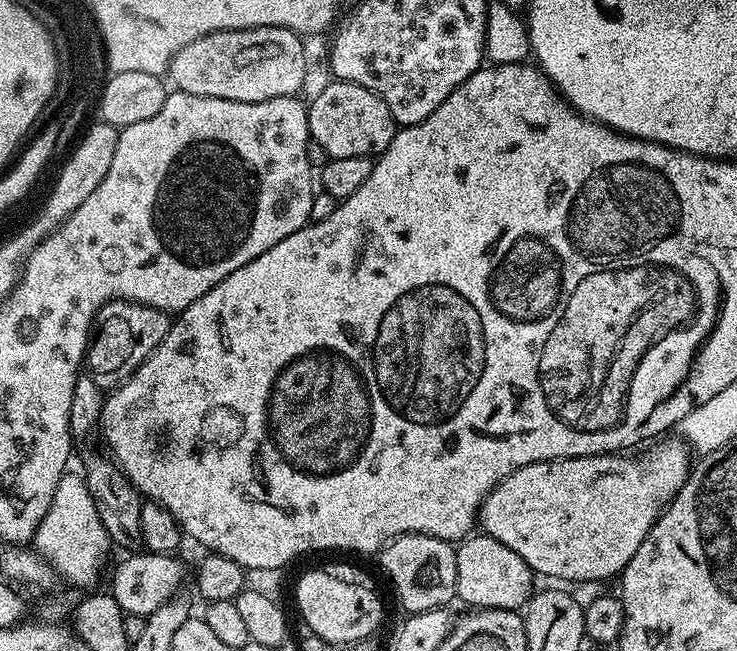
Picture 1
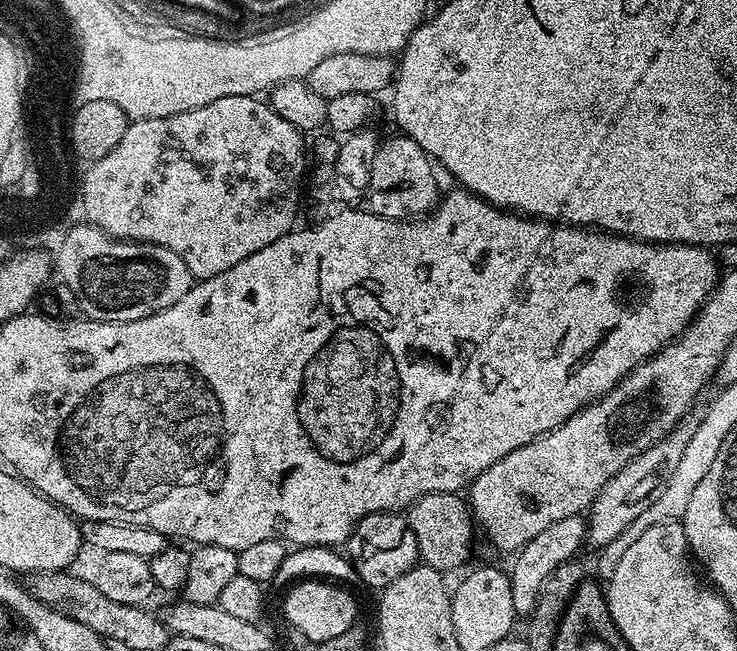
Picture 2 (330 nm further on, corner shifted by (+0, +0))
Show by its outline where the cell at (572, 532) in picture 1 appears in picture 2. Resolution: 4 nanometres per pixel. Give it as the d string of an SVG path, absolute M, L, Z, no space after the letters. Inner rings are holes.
M435 492L434 494L426 494L422 498L418 498L407 509L406 519L410 530L414 530L414 538L418 542L418 550L420 551L420 560L428 564L431 568L437 568L439 572L451 573L451 568L460 568L468 560L468 555L472 552L472 528L474 532L474 521L463 495L454 492Z

